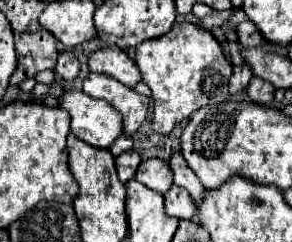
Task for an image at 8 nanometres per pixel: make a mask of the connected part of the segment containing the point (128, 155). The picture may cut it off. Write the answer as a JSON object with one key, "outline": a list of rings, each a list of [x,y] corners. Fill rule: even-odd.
{"outline":[[[126,151],[126,153],[116,157],[116,171],[118,171],[118,177],[120,177],[122,183],[126,183],[126,181],[130,181],[134,177],[140,161],[142,159],[140,159],[140,155],[136,151]]]}

